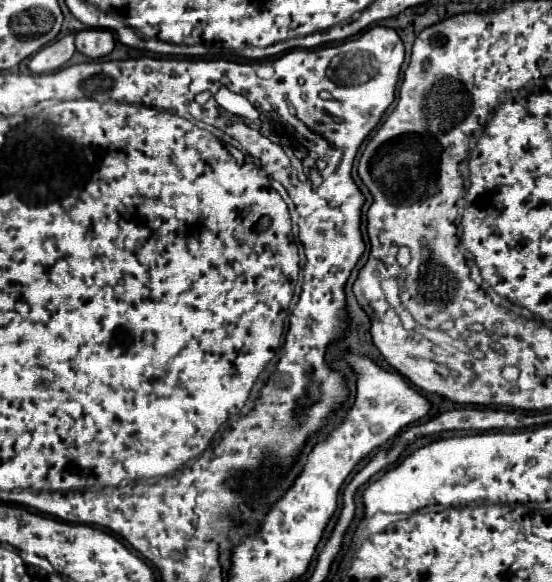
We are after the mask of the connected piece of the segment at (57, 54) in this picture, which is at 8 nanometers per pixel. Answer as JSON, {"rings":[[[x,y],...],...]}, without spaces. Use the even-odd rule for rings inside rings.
{"rings":[[[66,34],[62,38],[58,38],[56,42],[44,46],[42,50],[38,50],[30,60],[28,60],[28,68],[34,74],[46,74],[46,72],[54,72],[58,68],[62,68],[74,54],[74,34]]]}

